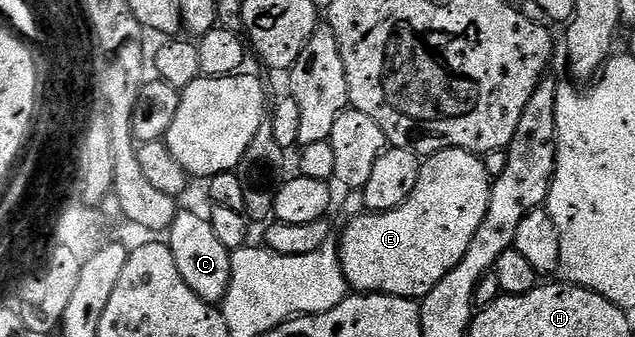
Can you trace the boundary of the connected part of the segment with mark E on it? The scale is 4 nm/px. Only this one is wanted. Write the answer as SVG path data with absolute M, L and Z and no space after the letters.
M448 147L444 151L437 151L435 155L429 156L423 162L422 172L416 181L416 189L412 189L412 193L408 197L408 201L404 201L404 205L400 205L391 211L353 216L349 220L350 224L342 231L342 243L337 244L338 254L342 258L342 272L347 284L358 293L391 295L392 297L404 297L415 301L421 301L426 298L428 293L432 293L432 289L436 289L436 285L440 285L440 281L444 281L444 277L448 277L448 273L452 273L452 269L456 269L456 265L460 265L460 257L464 257L464 253L468 253L468 245L472 245L472 237L476 237L476 229L480 229L480 221L484 221L484 217L488 213L492 175L486 172L486 167L482 163L485 162L473 151L465 151L459 147Z

